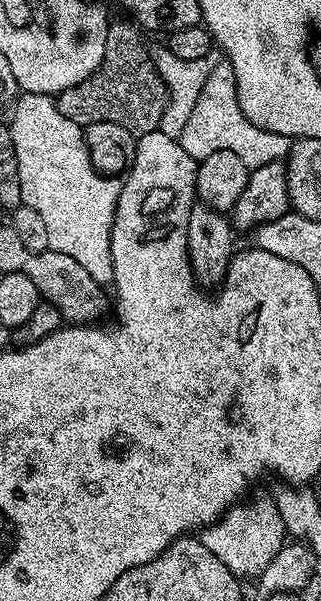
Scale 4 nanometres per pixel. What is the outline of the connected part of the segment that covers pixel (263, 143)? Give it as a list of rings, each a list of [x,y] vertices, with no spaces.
[[[224,58],[206,79],[179,142],[194,161],[207,159],[215,152],[230,151],[240,156],[246,167],[255,170],[265,164],[285,159],[290,153],[291,139],[280,133],[260,129],[244,116],[243,109],[240,108],[239,94],[236,92],[235,69],[231,62]]]

